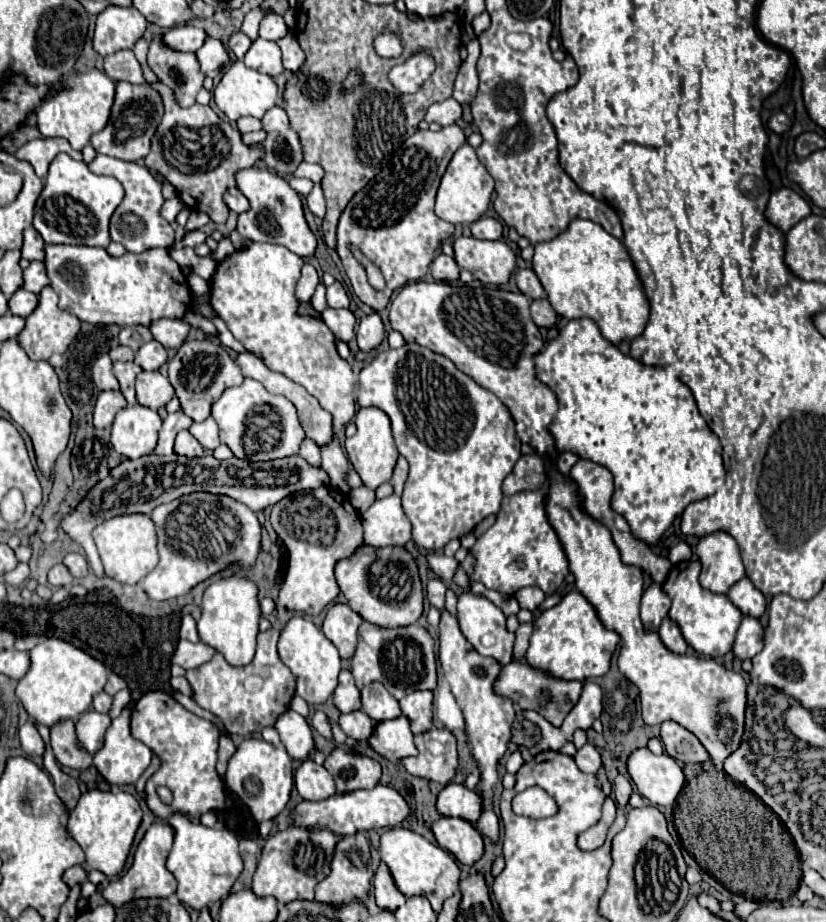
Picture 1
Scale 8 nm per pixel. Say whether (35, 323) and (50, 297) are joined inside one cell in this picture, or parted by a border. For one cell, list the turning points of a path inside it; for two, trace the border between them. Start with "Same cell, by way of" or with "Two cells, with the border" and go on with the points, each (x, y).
Same cell, by way of (49, 314)

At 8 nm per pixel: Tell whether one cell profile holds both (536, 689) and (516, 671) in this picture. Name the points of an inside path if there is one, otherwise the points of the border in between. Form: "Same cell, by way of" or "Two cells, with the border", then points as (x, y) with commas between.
Same cell, by way of (530, 690)

